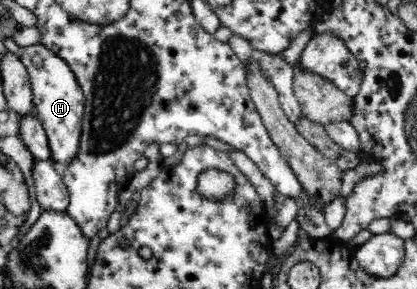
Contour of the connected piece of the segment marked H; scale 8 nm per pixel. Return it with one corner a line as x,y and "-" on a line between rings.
42,44
23,47
20,49
20,58
28,70
28,77
33,89
35,114
48,136
50,153
53,154
50,163
62,170
63,167
72,163
72,159
76,159
76,153
80,147
82,121
85,113
82,87
76,79
76,74
72,72
72,68
68,66
68,62

